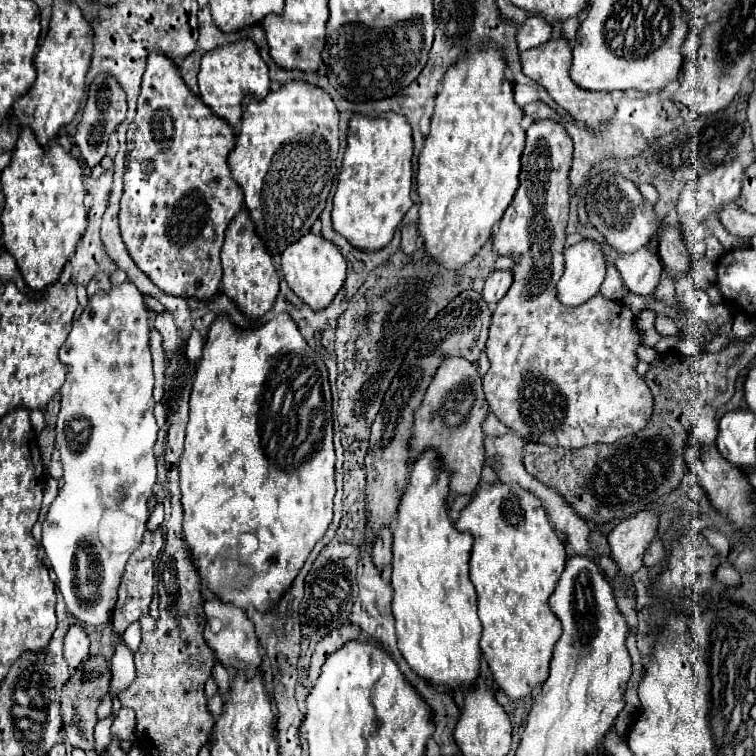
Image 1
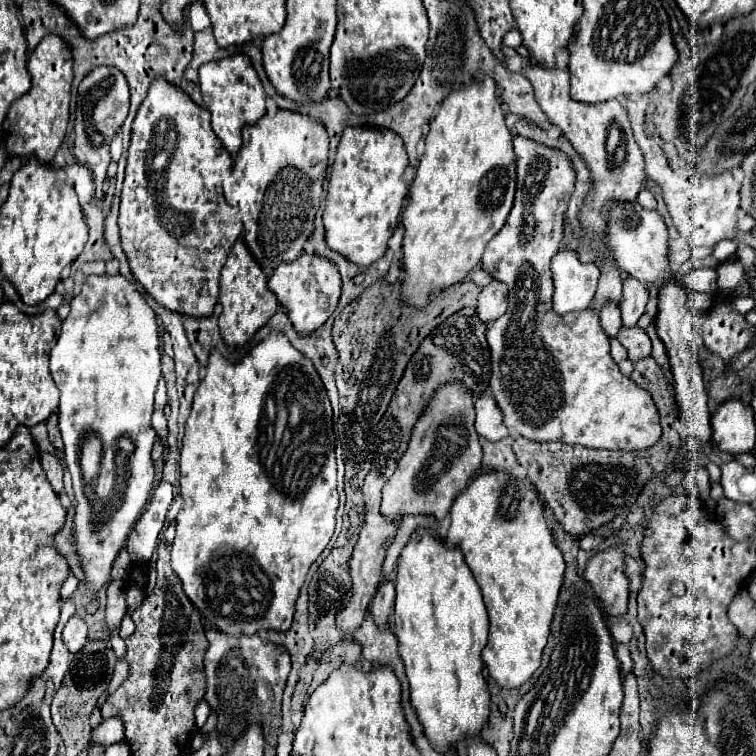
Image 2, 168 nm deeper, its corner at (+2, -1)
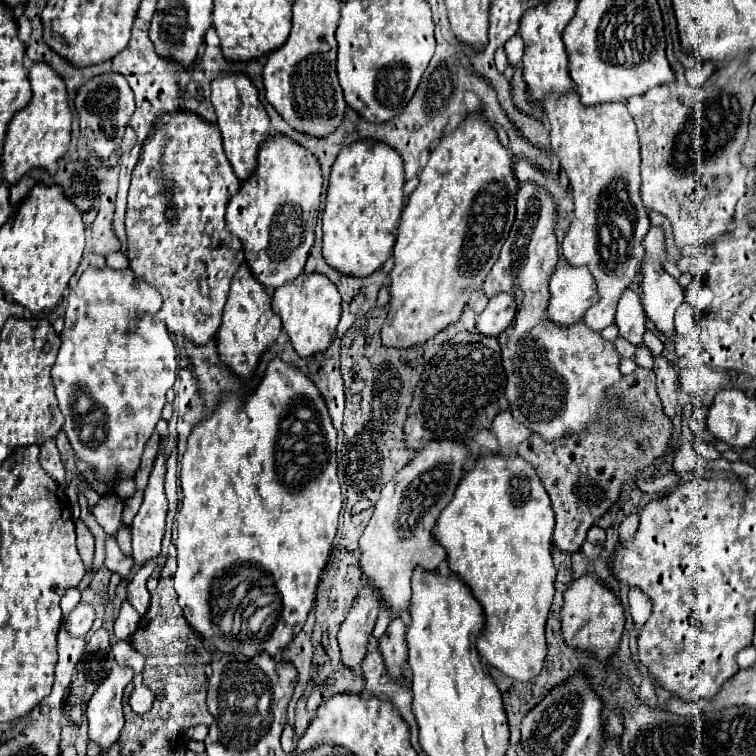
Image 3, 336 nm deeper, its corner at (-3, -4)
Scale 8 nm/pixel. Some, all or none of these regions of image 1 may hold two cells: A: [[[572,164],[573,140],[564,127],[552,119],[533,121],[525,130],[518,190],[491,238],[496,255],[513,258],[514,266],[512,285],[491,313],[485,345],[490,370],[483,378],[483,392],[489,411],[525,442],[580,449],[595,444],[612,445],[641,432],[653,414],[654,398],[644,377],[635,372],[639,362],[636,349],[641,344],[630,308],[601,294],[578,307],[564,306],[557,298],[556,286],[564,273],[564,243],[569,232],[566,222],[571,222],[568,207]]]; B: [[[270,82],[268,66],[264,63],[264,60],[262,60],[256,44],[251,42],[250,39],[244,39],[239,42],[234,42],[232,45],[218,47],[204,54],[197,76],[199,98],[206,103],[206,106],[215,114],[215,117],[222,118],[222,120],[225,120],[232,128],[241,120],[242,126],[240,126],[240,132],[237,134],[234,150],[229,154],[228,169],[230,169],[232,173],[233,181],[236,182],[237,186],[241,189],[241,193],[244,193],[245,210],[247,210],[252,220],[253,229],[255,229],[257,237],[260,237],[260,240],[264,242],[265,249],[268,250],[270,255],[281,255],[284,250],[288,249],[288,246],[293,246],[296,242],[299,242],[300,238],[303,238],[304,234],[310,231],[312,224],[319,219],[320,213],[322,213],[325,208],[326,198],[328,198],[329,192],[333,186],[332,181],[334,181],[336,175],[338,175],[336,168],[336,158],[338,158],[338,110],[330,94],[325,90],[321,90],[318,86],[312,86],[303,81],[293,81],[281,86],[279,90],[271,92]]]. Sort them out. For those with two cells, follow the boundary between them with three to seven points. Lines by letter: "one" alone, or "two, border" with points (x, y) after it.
A: one
B: two, border (270, 91), (262, 98), (246, 96), (241, 102), (241, 119)

